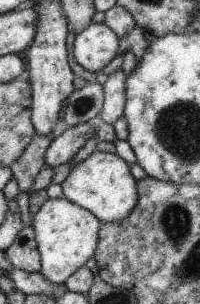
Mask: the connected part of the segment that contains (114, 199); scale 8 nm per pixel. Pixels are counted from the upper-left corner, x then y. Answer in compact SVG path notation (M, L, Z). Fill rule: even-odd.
M97 149L86 161L70 170L61 186L67 200L87 208L98 217L102 224L124 222L139 202L137 181L130 172L129 163L118 154L103 153Z

